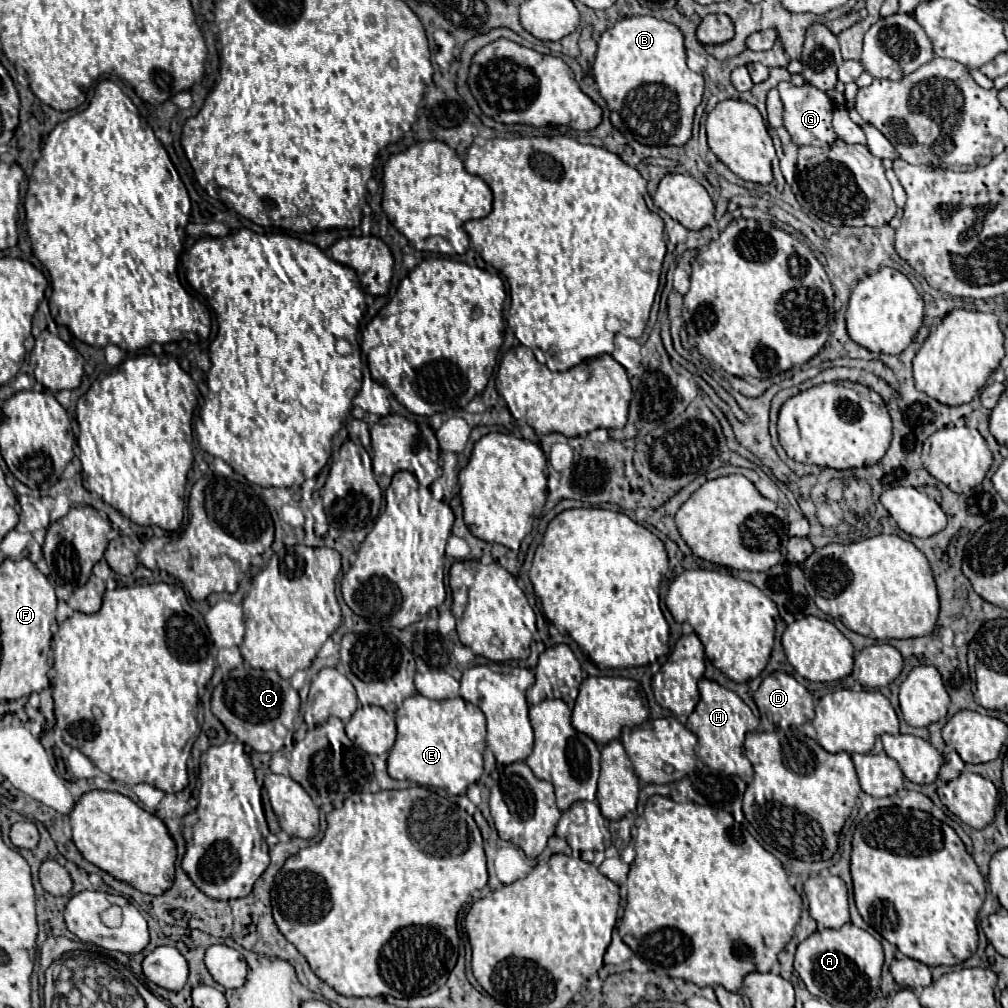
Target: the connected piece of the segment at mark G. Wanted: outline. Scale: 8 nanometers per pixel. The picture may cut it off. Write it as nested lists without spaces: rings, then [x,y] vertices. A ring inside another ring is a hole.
[[[782,81],[778,85],[778,91],[780,91],[782,103],[784,103],[784,127],[798,147],[804,147],[804,145],[828,147],[830,143],[836,141],[838,135],[834,133],[834,127],[832,127],[834,101],[824,91],[820,91],[808,83],[802,87],[796,87],[790,81]]]

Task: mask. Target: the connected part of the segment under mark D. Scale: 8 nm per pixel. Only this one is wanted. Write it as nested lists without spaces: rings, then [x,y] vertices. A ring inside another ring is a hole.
[[[786,673],[768,675],[754,693],[754,701],[762,720],[775,728],[778,723],[780,729],[794,729],[814,719],[810,691]]]

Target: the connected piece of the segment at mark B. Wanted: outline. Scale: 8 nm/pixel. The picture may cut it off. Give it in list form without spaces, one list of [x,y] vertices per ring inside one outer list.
[[[626,17],[598,39],[594,79],[608,103],[612,125],[642,145],[684,145],[692,137],[694,109],[702,101],[704,79],[686,67],[682,31],[654,17]]]

